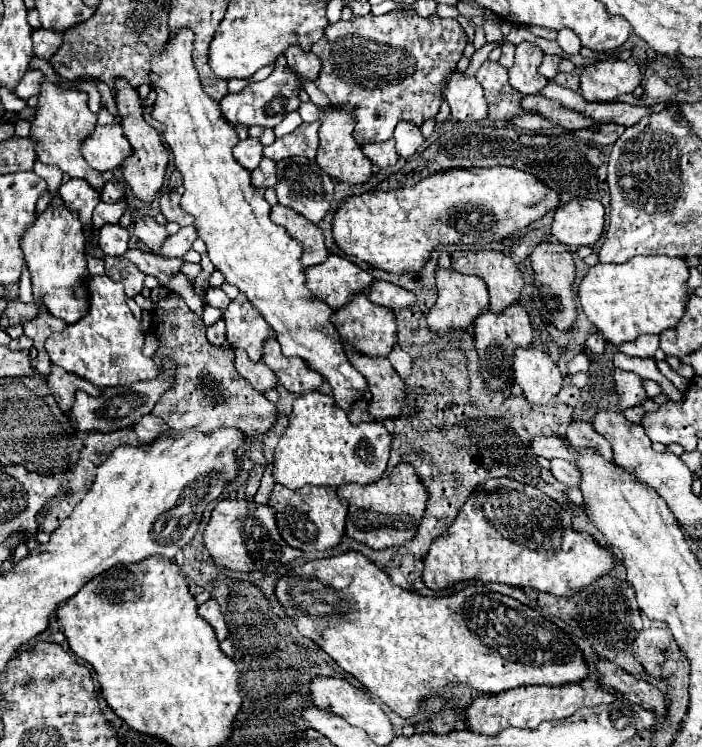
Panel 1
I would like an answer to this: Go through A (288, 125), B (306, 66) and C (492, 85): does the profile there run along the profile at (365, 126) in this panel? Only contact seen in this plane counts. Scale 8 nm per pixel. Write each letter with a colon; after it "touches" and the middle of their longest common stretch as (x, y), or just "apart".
A: apart
B: touches (320, 62)
C: apart

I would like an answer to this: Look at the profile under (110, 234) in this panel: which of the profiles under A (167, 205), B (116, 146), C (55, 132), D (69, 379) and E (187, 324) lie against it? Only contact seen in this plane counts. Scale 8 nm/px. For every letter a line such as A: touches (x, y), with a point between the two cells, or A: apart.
A: apart
B: apart
C: apart
D: apart
E: apart

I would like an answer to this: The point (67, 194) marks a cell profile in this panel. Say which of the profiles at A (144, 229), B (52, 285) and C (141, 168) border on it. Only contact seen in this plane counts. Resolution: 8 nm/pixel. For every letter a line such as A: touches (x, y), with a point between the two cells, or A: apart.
A: apart
B: touches (70, 209)
C: apart

